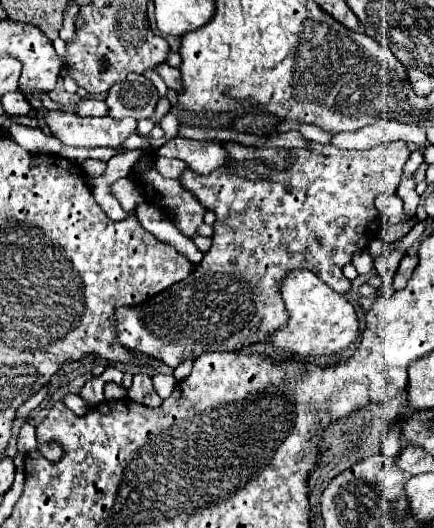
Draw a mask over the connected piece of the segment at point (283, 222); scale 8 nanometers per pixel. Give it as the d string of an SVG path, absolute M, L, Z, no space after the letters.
M308 142L310 148L306 150L292 150L292 162L290 162L290 168L288 170L272 170L272 168L266 168L262 164L256 164L256 162L242 162L242 166L246 168L252 168L260 174L264 174L264 180L244 180L244 178L238 178L236 174L230 174L226 166L220 166L216 168L212 174L208 176L198 176L194 174L190 168L182 174L180 182L184 188L188 188L206 208L214 210L216 214L216 222L214 222L214 234L212 234L212 248L204 254L204 260L198 264L196 272L192 272L186 280L174 284L172 288L164 290L162 294L150 298L146 302L146 306L134 306L134 308L120 308L116 310L116 326L118 326L118 342L124 344L126 348L134 350L134 352L142 352L142 354L148 354L152 358L160 358L164 364L168 364L170 368L176 368L180 366L184 360L196 360L200 354L206 354L206 352L222 352L222 350L242 350L242 348L248 348L252 344L258 344L262 338L266 338L266 334L274 334L274 330L278 330L278 326L284 326L286 324L286 306L282 302L282 294L280 294L280 284L282 284L282 278L286 276L286 270L310 270L314 272L316 276L320 276L332 290L340 292L340 294L346 294L350 290L350 280L342 274L342 268L352 260L354 252L358 250L366 250L370 240L378 236L378 228L370 228L370 226L382 226L378 224L378 210L374 206L374 200L376 196L380 196L382 192L396 192L398 184L400 184L400 176L402 176L402 168L410 156L410 150L404 142L390 142L390 144L382 144L382 146L376 146L372 150L364 150L364 152L354 152L354 150L340 150L332 144L316 144L316 142Z

